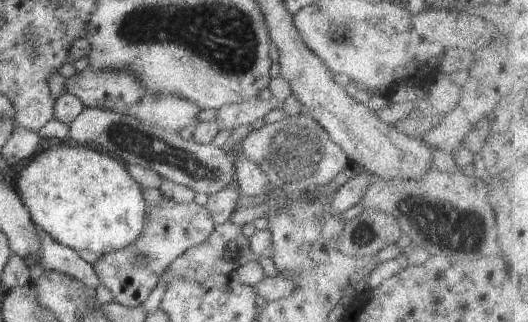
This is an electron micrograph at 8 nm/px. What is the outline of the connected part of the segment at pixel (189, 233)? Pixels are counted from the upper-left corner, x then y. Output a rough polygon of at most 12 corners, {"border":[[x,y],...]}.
{"border":[[195,201],[147,206],[140,238],[92,268],[122,306],[140,306],[164,270],[206,242]]}

